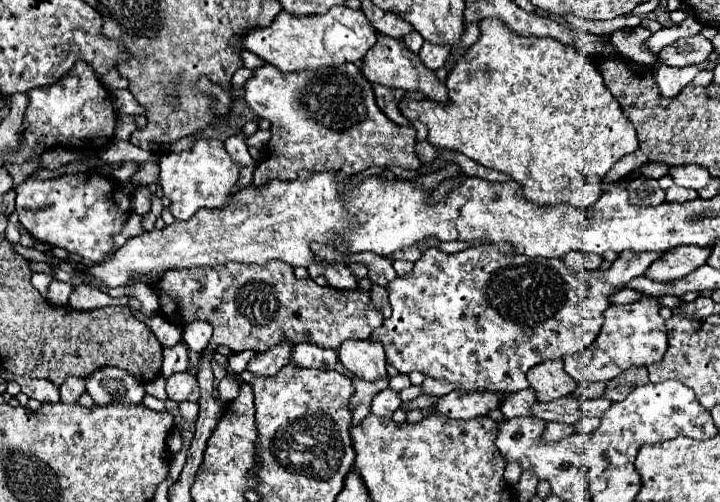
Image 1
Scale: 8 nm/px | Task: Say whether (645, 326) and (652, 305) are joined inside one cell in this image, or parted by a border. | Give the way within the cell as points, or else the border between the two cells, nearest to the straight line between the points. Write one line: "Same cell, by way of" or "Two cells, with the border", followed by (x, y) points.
Same cell, by way of (638, 318)

